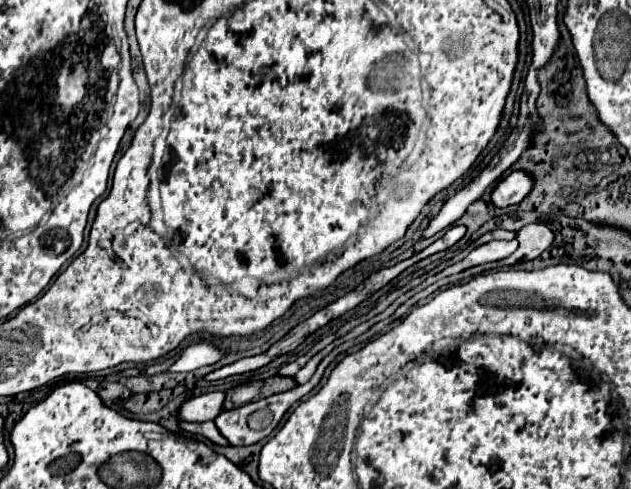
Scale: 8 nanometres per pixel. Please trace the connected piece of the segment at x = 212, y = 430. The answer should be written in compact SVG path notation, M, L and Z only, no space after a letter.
M205 421L205 423L185 423L181 425L183 431L189 431L189 433L197 433L197 435L203 435L207 437L209 441L217 443L217 445L229 445L229 441L219 433L217 425L213 421Z

